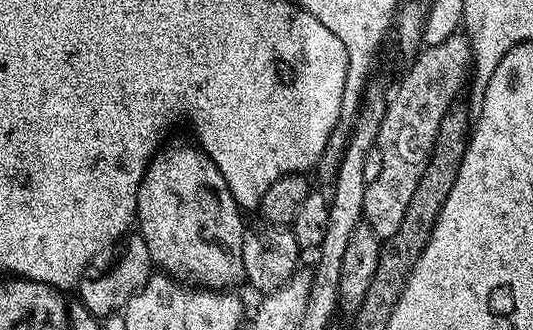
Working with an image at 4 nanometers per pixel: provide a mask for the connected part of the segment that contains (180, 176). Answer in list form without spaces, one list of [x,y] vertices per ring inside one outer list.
[[[164,145],[148,164],[137,196],[137,232],[149,248],[152,263],[162,273],[199,288],[235,288],[238,282],[244,281],[244,215],[235,202],[233,192],[229,192],[229,184],[225,184],[225,176],[221,176],[217,164],[213,164],[211,157],[198,145],[190,145]]]

